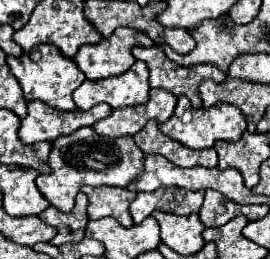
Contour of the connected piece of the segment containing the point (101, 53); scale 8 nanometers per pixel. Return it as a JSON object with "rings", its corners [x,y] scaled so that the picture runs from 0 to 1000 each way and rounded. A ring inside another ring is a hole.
{"rings":[[[430,112],[422,143],[378,151],[356,174],[304,174],[274,220],[281,251],[326,305],[393,305],[452,290],[496,251],[489,181],[563,181],[570,158],[504,112]]]}

